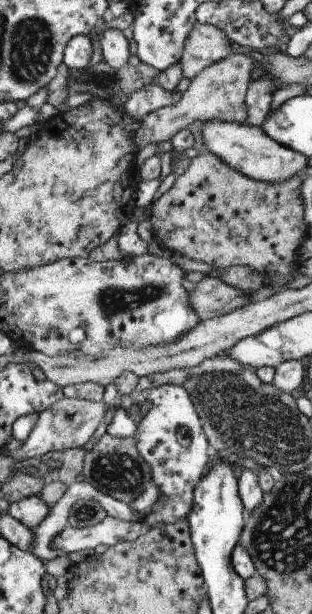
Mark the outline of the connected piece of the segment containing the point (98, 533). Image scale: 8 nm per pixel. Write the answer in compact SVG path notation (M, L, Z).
M107 516L101 523L90 528L76 528L68 525L55 539L58 550L77 553L83 549L96 550L99 546L117 545L124 541L137 541L149 530L145 521L123 521Z

